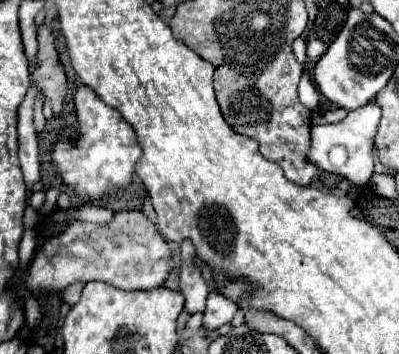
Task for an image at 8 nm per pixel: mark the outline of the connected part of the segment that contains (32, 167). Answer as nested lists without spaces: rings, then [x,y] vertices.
[[[31,87],[19,107],[19,161],[25,175],[27,189],[33,189],[33,183],[41,179],[41,165],[39,165],[39,145],[37,145],[37,131],[33,127],[33,99],[37,91]]]

